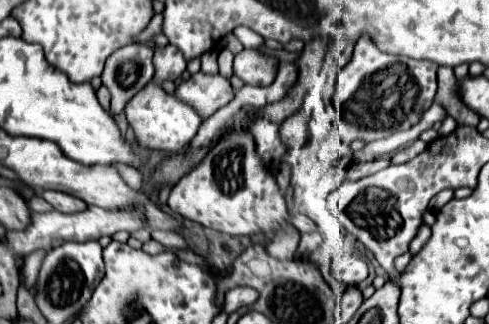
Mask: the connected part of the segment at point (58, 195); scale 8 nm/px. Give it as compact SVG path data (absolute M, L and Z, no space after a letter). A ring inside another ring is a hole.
M41 191L41 197L61 213L77 213L77 211L83 211L87 207L77 197L71 197L71 195L61 193L61 191Z

